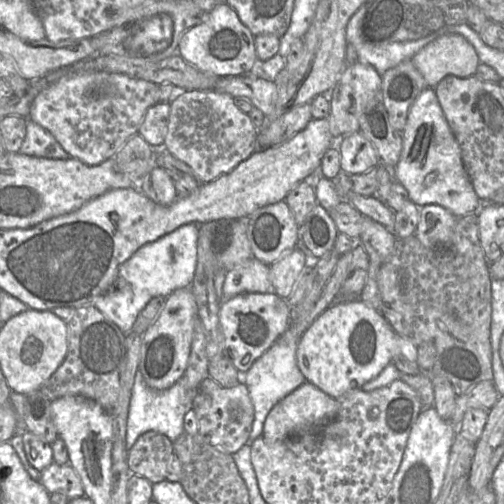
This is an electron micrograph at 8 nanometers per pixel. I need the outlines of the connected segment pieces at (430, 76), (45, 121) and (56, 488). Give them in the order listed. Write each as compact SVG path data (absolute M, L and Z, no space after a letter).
M458 34L436 38L416 53L411 61L424 77L428 88L434 88L448 75L461 78L473 76L480 63L475 48Z
M68 69L34 99L28 120L50 132L70 157L95 166L114 158L134 135L148 109L159 103L157 84L123 73Z
M51 464L42 471L41 484L48 493L63 493L69 500L85 497L82 482L71 465Z

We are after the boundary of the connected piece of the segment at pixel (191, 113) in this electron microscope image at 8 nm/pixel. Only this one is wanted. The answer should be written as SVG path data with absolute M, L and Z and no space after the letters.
M187 90L170 102L168 132L163 147L188 165L200 184L229 173L257 148L257 128L248 114L235 105L235 98L216 90Z

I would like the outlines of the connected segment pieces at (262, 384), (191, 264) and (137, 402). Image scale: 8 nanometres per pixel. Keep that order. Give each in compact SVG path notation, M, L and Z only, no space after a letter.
M288 329L273 345L254 362L250 370L243 374L243 383L247 386L254 406L254 421L247 444L262 436L265 419L270 410L288 394L306 382L296 362L296 351L301 336Z
M186 224L154 242L142 246L120 266L117 278L111 287L105 293L93 298L93 306L113 321L124 334L133 332L133 326L139 313L153 297L168 297L177 289L191 287L197 263L198 233L198 224Z
M138 370L135 375L129 406L126 449L129 451L137 439L148 431L160 432L174 443L184 433L184 417L186 413L187 391L183 381L178 381L165 390L154 390L147 385L141 371Z

